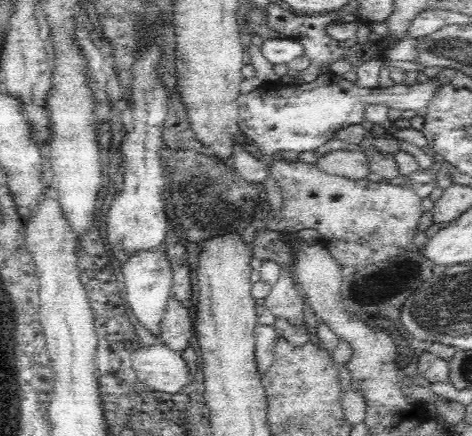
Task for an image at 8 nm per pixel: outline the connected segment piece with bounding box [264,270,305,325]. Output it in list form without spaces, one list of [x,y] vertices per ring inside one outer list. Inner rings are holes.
[[[282,270],[279,281],[271,288],[264,300],[264,307],[278,320],[284,319],[295,325],[304,324],[304,301],[298,295],[294,281]]]

